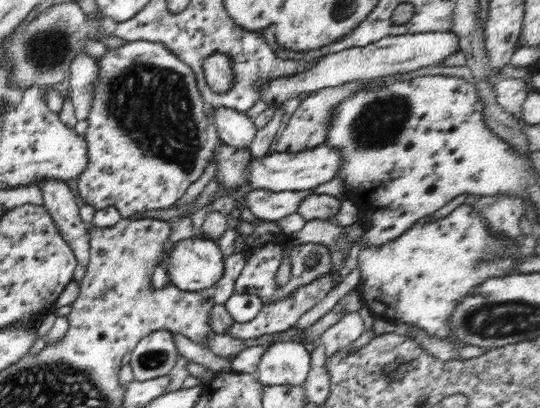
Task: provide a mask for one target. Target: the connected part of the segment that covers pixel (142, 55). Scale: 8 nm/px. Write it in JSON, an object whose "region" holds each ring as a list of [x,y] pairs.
{"region":[[[129,40],[120,43],[117,47],[106,47],[104,54],[94,57],[97,66],[95,79],[91,84],[90,108],[86,115],[86,130],[83,134],[86,149],[86,166],[76,176],[75,196],[80,205],[92,206],[94,210],[100,211],[109,207],[116,208],[120,213],[120,219],[144,216],[144,213],[155,209],[168,209],[186,192],[188,186],[196,181],[208,166],[207,158],[212,154],[219,137],[216,129],[207,117],[203,98],[200,96],[196,86],[194,73],[177,57],[172,54],[163,44],[153,43],[146,40]]]}

